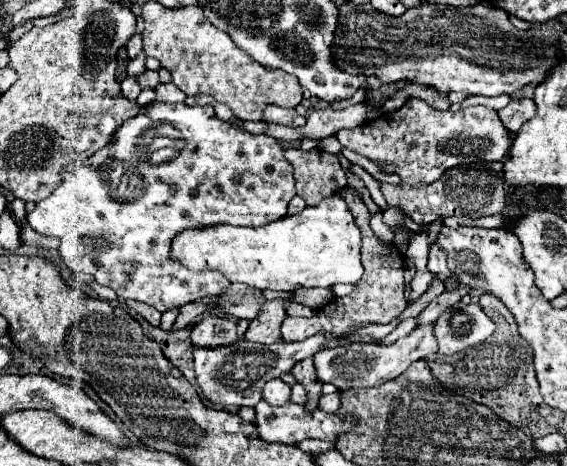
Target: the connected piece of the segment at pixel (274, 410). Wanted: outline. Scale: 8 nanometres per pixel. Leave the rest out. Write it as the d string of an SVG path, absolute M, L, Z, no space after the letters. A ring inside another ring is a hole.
M260 401L256 407L256 429L258 429L258 437L266 443L286 443L286 445L296 445L302 439L314 437L314 439L328 439L334 441L338 437L340 431L350 429L350 425L354 423L352 417L346 417L344 421L336 415L336 413L324 413L320 409L316 409L312 415L304 411L304 405L294 405L294 403L286 403L282 407L272 407L266 405L264 401Z

